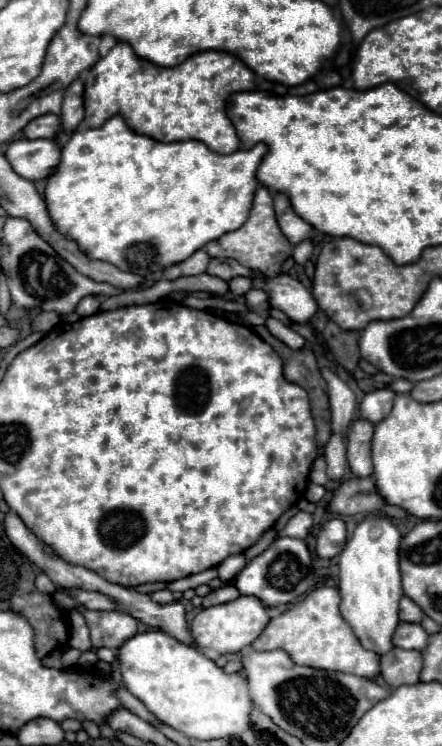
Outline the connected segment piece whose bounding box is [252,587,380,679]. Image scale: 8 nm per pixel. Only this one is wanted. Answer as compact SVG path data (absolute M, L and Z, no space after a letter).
M318 587L304 601L296 603L292 609L274 617L262 635L252 643L256 651L286 651L296 665L306 665L314 669L352 673L358 677L376 677L380 667L380 657L372 651L362 649L360 641L354 637L352 629L344 623L338 611L340 595L334 587Z

